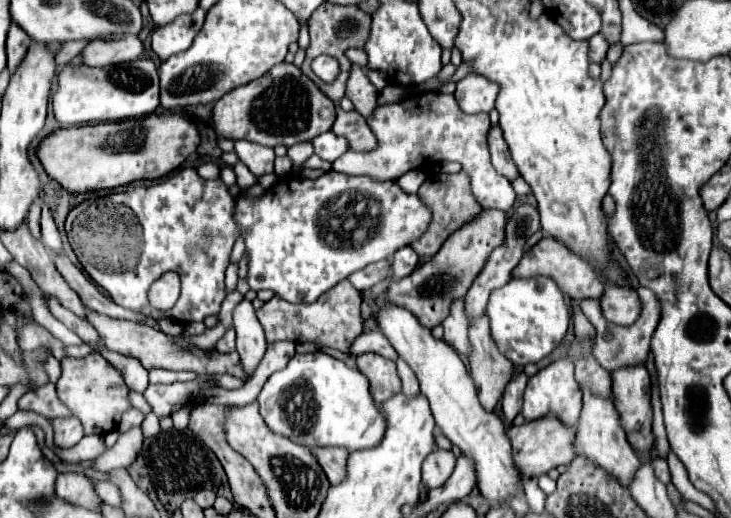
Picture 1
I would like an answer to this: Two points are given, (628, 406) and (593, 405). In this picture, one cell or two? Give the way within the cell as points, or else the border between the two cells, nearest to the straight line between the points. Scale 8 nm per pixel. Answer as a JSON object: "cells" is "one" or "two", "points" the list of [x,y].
{"cells":"two","points":[[612,397],[619,411],[621,426],[625,431],[627,440],[634,448],[634,451],[639,452],[639,454]]}

